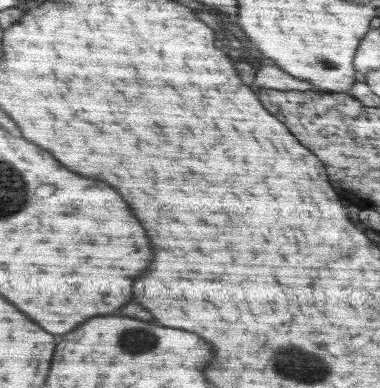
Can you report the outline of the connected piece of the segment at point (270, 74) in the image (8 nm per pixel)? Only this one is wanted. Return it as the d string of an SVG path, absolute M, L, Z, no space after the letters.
M271 62L257 68L254 85L256 87L266 87L266 89L277 89L280 91L318 90L309 81L304 81L303 78L292 77L289 73L284 72Z

